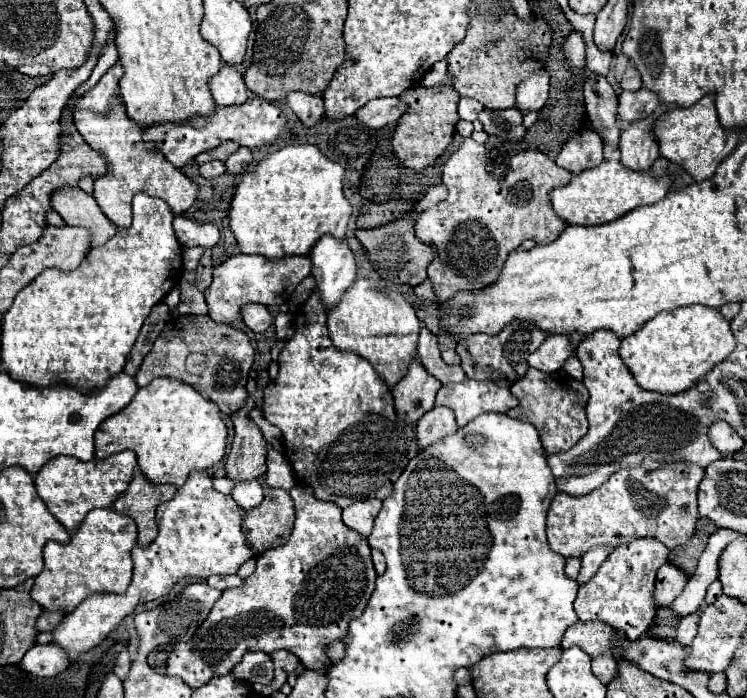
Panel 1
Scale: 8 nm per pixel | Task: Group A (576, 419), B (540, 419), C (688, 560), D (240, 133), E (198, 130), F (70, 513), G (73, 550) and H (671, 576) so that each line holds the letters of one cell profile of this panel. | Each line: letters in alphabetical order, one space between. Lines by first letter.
A B
C
D E
F
G
H

